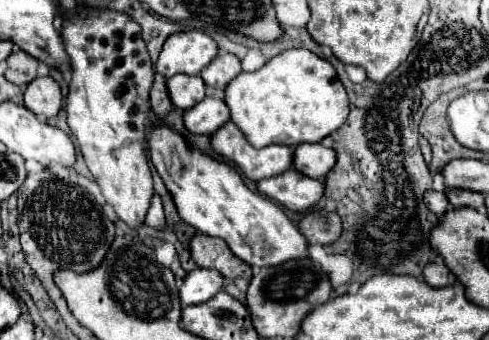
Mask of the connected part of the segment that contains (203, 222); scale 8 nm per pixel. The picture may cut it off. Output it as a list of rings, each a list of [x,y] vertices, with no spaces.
[[[151,126],[147,146],[151,162],[163,178],[183,222],[201,234],[223,238],[237,258],[249,266],[277,266],[285,260],[307,256],[307,242],[301,232],[277,204],[251,192],[231,164],[215,160],[199,148],[187,144],[179,132],[167,126]]]

